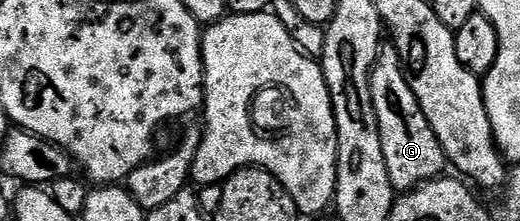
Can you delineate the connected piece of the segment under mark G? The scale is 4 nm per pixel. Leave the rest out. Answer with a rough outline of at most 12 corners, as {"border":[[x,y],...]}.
{"border":[[396,46],[373,64],[371,98],[398,193],[438,179],[445,151]]}

